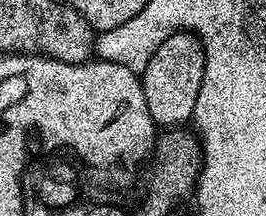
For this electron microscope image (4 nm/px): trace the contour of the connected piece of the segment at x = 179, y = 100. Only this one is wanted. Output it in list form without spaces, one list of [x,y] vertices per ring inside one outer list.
[[[173,32],[151,54],[144,72],[140,73],[143,98],[147,98],[147,110],[154,125],[181,126],[192,121],[198,106],[197,99],[203,86],[205,51],[199,37],[192,32]]]

